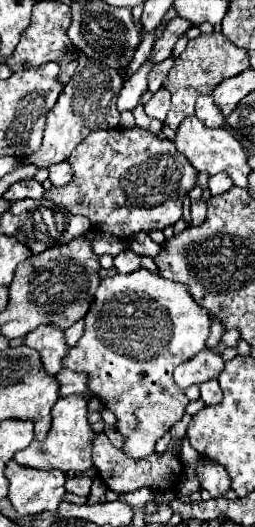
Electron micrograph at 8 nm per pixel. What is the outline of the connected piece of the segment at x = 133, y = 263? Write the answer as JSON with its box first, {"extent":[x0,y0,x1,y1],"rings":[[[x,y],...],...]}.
{"extent":[114,249,140,273],"rings":[[[126,249],[126,251],[122,251],[120,255],[114,257],[114,267],[116,267],[118,273],[136,271],[136,269],[140,269],[140,257],[134,251]]]}

